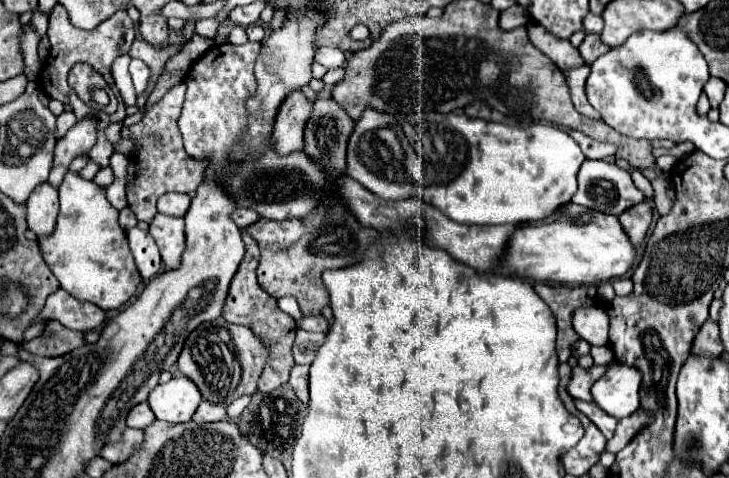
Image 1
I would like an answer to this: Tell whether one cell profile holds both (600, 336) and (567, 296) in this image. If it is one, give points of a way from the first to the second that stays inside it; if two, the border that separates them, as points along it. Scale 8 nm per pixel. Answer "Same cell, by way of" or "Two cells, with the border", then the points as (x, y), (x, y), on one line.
Two cells, with the border (581, 338), (574, 331), (572, 325), (573, 312), (578, 307), (588, 307), (588, 305), (595, 305), (597, 302)

